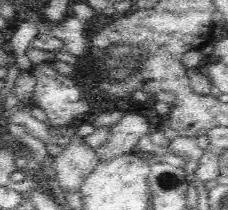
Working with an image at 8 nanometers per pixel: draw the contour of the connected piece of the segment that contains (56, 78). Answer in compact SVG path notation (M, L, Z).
M46 63L37 66L34 76L37 79L35 99L53 126L64 126L78 115L88 112L89 106L84 93L72 79L50 69Z

